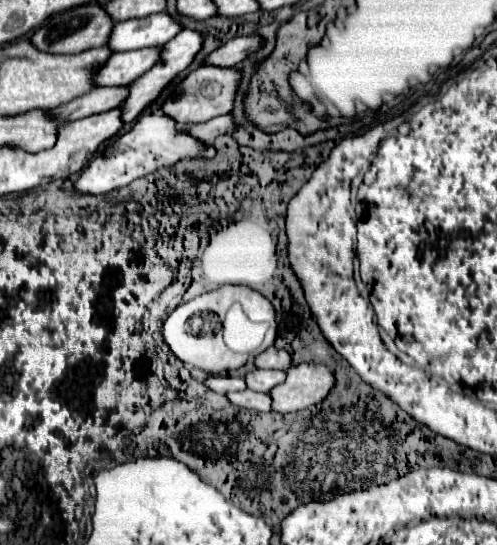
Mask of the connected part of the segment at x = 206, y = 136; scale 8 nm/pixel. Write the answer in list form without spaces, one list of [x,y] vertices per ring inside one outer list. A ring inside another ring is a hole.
[[[229,114],[217,116],[209,122],[203,122],[203,124],[185,126],[185,132],[193,134],[193,138],[197,138],[201,142],[211,142],[213,138],[217,138],[221,134],[231,134],[233,130],[235,130],[235,124],[233,124],[233,118]]]

